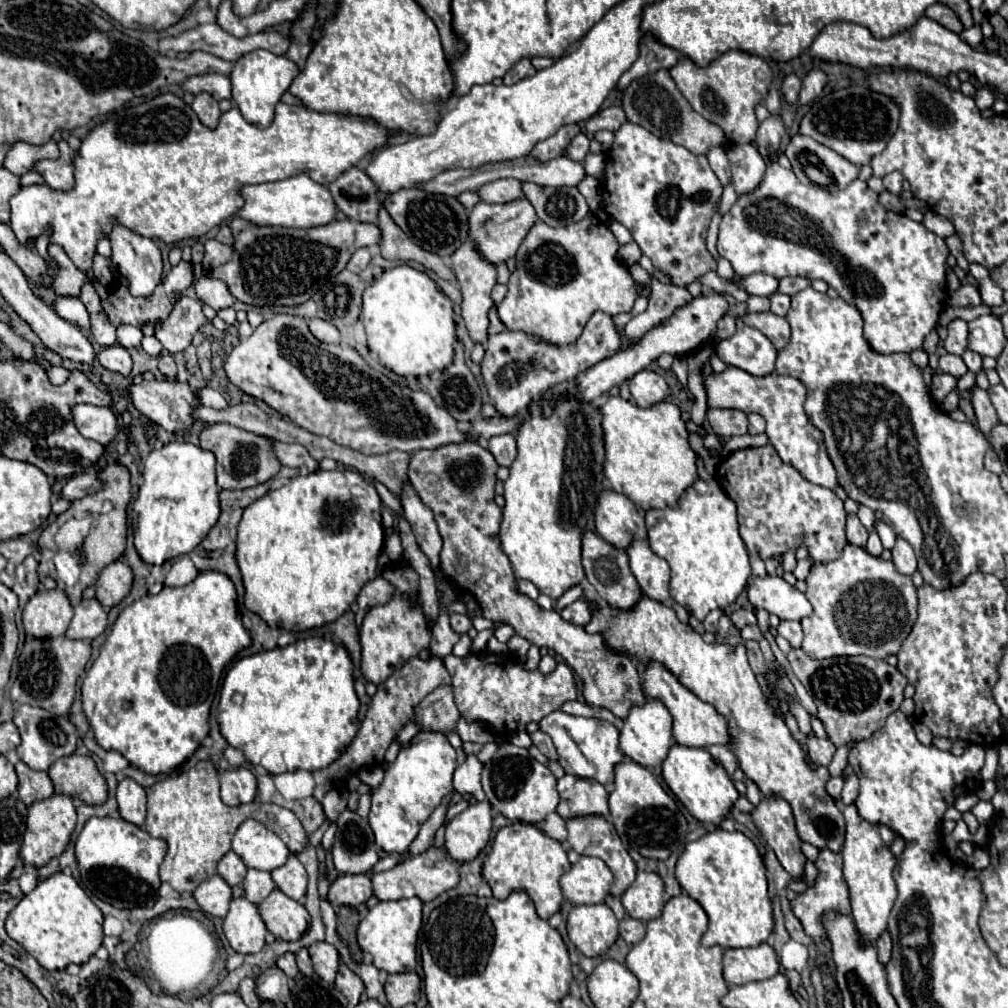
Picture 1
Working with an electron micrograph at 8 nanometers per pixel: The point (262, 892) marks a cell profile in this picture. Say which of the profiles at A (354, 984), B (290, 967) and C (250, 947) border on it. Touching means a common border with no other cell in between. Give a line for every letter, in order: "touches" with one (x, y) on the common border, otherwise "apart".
A: apart
B: apart
C: touches (250, 901)

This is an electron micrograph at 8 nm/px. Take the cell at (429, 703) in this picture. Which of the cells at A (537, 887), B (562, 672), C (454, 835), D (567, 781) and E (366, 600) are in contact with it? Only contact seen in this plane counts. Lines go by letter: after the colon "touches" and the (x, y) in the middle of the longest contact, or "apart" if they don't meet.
A: apart
B: touches (454, 700)
C: apart
D: apart
E: apart

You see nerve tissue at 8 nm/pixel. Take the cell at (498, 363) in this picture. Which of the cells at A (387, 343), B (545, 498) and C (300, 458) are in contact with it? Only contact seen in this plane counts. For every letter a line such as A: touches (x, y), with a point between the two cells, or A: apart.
A: apart
B: touches (533, 400)
C: apart

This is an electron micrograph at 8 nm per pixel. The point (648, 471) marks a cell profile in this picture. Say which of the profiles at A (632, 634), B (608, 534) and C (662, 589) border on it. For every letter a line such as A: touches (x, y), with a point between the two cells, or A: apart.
A: apart
B: touches (629, 498)
C: apart

